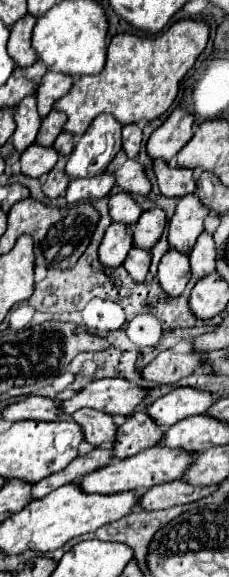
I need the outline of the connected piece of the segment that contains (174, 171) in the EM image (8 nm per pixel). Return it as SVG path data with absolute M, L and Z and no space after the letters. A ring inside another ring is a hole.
M154 160L154 174L160 186L160 192L168 198L182 198L196 190L194 170L170 166L166 162Z

